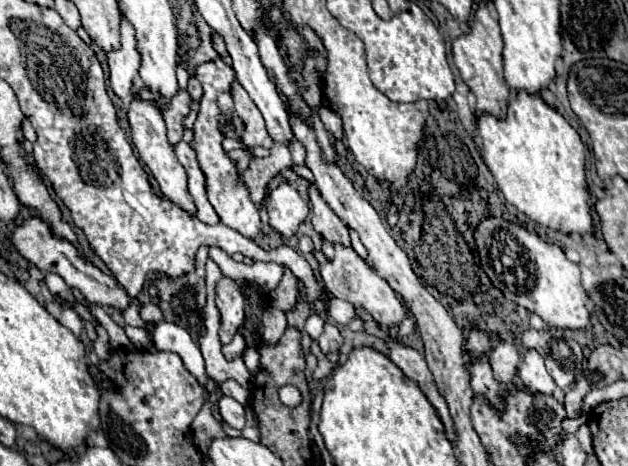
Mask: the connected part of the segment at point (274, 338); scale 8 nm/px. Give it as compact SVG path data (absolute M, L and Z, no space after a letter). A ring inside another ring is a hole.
M267 307L262 315L262 323L264 325L262 341L268 343L276 343L287 328L287 319L284 312Z

